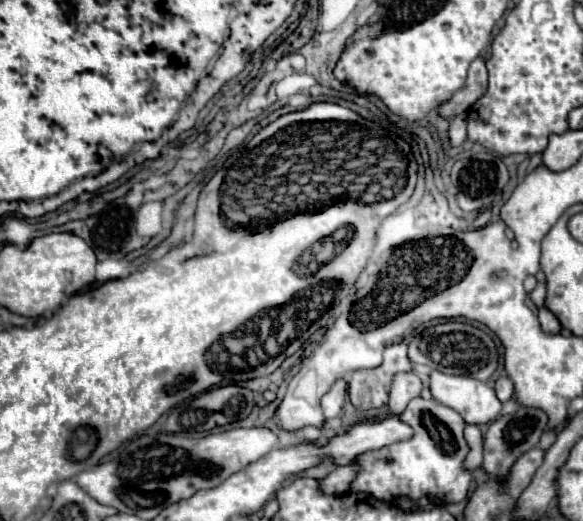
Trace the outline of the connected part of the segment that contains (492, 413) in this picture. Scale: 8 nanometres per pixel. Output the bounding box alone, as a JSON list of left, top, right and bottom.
[429,370,501,424]

